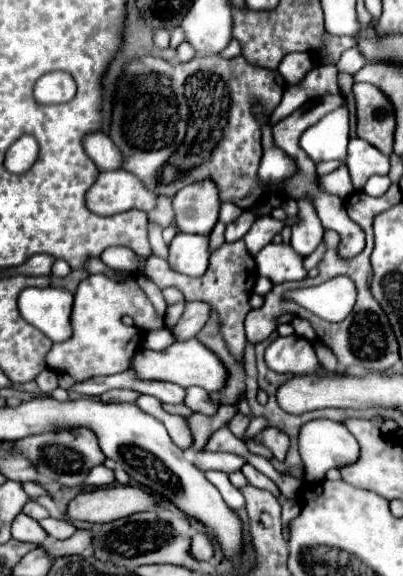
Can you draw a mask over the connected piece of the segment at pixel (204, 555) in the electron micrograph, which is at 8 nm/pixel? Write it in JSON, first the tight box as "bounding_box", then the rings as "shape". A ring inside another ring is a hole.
{"bounding_box":[191,532,215,560],"shape":[[[199,532],[193,536],[193,544],[191,544],[191,554],[193,558],[197,560],[209,560],[215,552],[215,544],[213,544],[213,538],[205,532]]]}

